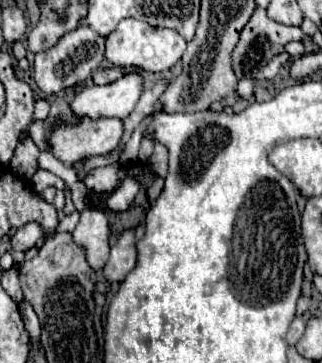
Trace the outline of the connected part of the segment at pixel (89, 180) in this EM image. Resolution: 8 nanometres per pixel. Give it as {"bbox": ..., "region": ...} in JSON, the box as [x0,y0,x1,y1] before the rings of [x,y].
{"bbox":[83,165,119,191],"region":[[[107,165],[107,167],[99,167],[93,169],[85,175],[83,179],[85,187],[91,191],[113,191],[119,185],[119,165]]]}

